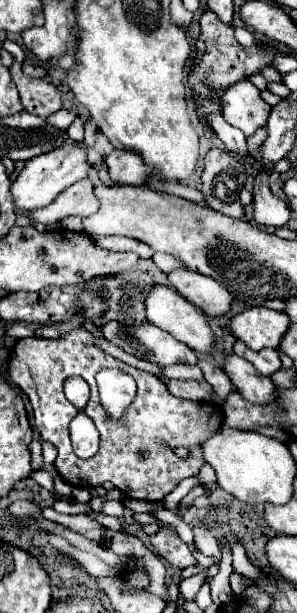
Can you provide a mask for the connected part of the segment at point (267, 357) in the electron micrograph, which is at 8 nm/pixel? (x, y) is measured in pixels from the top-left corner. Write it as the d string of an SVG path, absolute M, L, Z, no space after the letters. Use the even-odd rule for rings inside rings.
M235 341L233 351L239 357L245 357L247 361L253 363L253 367L261 373L261 375L271 375L275 371L281 369L281 359L279 359L279 351L277 349L261 349L261 351L251 351L247 345L243 345L243 341Z

